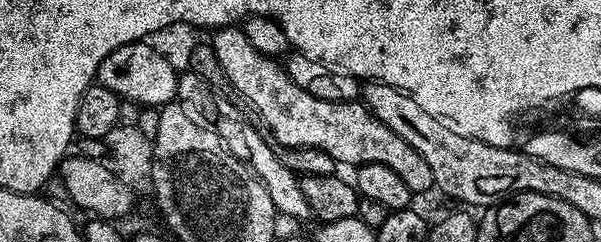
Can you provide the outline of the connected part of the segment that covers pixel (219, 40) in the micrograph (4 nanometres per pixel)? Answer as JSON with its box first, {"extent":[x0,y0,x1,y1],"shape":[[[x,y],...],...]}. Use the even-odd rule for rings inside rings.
{"extent":[211,26,434,193],"shape":[[[240,26],[218,27],[212,35],[211,46],[215,49],[215,57],[219,57],[219,65],[223,65],[223,73],[227,73],[227,81],[231,81],[231,85],[243,93],[245,100],[269,126],[273,136],[285,147],[323,149],[323,153],[331,156],[338,165],[387,165],[387,169],[403,177],[409,191],[420,193],[434,190],[427,161],[423,161],[423,157],[415,153],[415,149],[411,149],[411,145],[407,145],[399,133],[380,123],[364,102],[332,103],[311,97],[311,93],[299,89],[299,85],[291,81],[284,66],[274,56],[259,53],[259,49],[247,41]]]}

